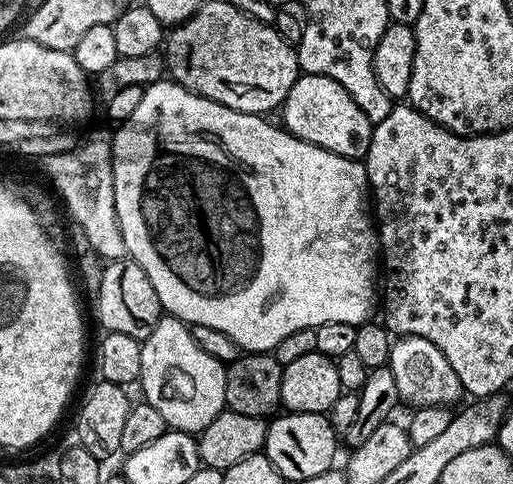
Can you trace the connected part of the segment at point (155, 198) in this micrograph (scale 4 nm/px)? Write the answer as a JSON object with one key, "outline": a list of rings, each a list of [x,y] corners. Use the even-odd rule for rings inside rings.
{"outline":[[[160,80],[152,86],[144,89],[141,96],[141,104],[137,104],[133,116],[129,116],[129,120],[125,120],[114,131],[111,139],[111,171],[113,172],[113,200],[115,201],[115,211],[117,212],[117,224],[121,228],[121,236],[125,240],[125,248],[130,258],[137,264],[141,264],[141,268],[145,268],[145,276],[149,276],[149,284],[153,284],[153,288],[157,291],[157,300],[162,304],[164,311],[172,318],[180,318],[181,321],[191,326],[204,326],[205,328],[217,328],[217,332],[225,332],[225,336],[229,336],[231,340],[238,344],[240,351],[243,352],[271,352],[274,351],[277,344],[281,344],[281,340],[285,340],[285,336],[290,336],[292,332],[298,330],[310,330],[321,324],[329,324],[330,322],[340,322],[341,324],[353,324],[359,326],[362,322],[368,321],[372,317],[371,314],[377,310],[377,283],[381,278],[381,247],[379,245],[379,231],[377,229],[376,219],[373,217],[373,202],[369,197],[369,187],[367,184],[367,167],[362,161],[346,158],[345,156],[337,156],[333,152],[329,152],[320,146],[314,146],[308,142],[303,142],[299,138],[294,138],[287,133],[282,125],[267,122],[266,117],[258,114],[246,114],[245,112],[237,112],[229,109],[225,104],[209,100],[200,94],[194,94],[192,90],[185,86],[179,85],[174,80]]]}

